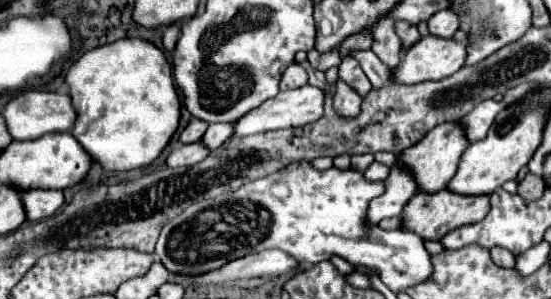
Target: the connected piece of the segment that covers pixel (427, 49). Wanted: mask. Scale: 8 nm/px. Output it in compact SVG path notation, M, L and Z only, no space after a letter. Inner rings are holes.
M426 36L402 54L400 64L394 70L394 82L416 84L452 76L464 66L466 56L468 42Z

